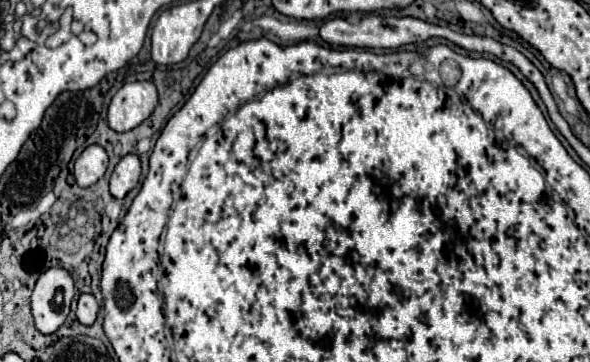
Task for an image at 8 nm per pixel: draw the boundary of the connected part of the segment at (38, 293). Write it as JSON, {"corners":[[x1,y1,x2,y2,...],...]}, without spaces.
{"corners":[[63,268,43,272,31,294,31,312,35,328,41,334,55,334,67,320,75,296,73,278]]}

